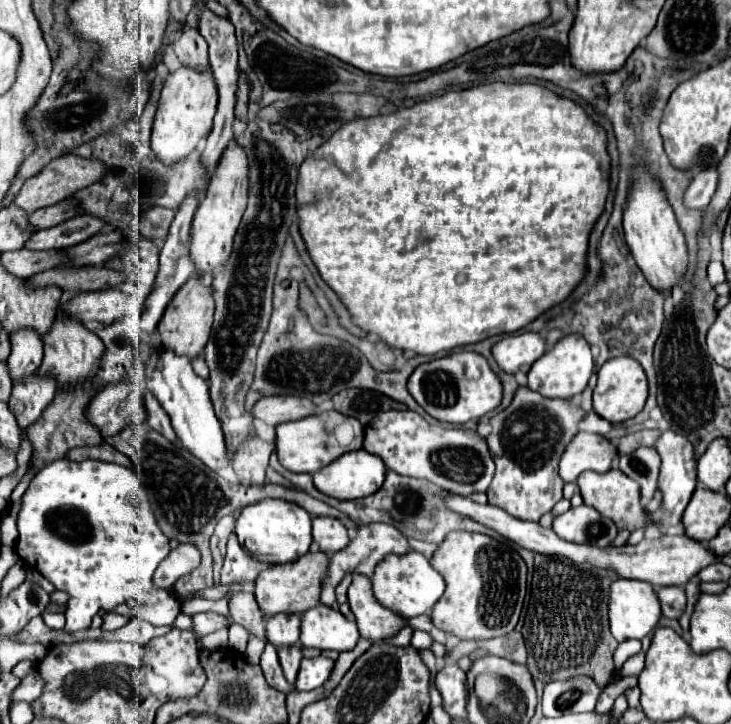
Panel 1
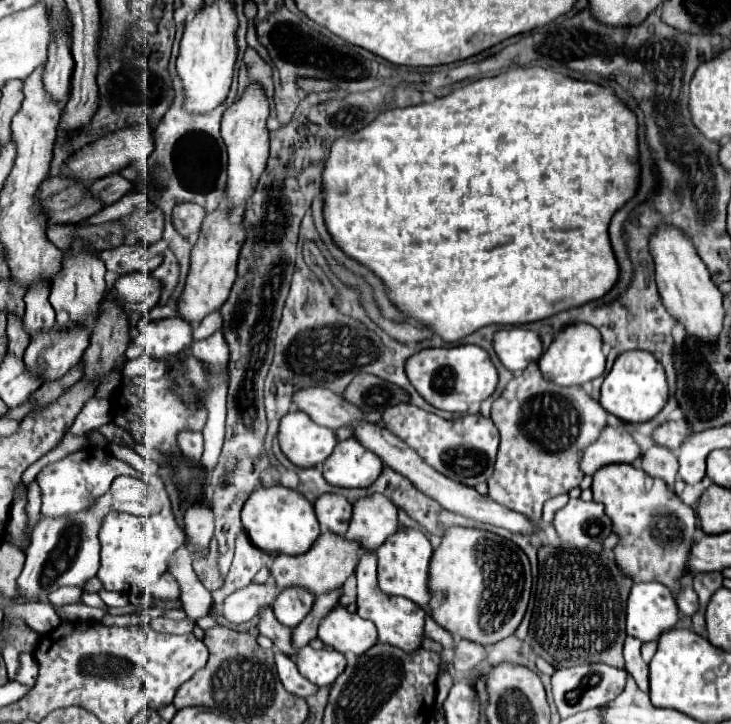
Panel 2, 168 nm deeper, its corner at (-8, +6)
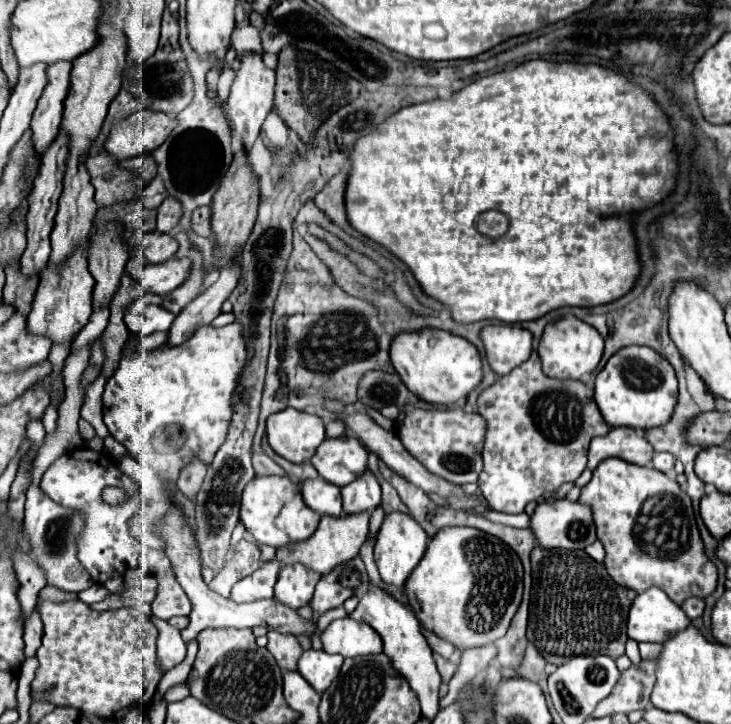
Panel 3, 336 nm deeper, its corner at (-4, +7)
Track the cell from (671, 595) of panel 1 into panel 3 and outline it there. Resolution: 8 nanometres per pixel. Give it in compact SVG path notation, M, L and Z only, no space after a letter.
M687 598L687 600L681 604L681 608L683 608L683 612L685 612L691 620L695 620L695 618L699 618L699 616L703 614L705 602L703 602L701 598Z

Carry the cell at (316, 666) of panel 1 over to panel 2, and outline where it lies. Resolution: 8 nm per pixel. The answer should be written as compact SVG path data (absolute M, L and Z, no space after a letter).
M309 645L301 649L301 653L297 653L295 661L297 661L299 673L303 673L317 687L331 685L347 665L347 659L343 653L325 651L325 649L315 651Z

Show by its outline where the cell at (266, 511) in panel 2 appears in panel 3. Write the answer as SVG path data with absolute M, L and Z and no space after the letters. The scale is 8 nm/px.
M265 476L249 482L241 496L239 518L257 544L267 544L273 548L283 548L287 544L311 538L321 520L321 516L309 510L303 502L299 484L295 484L287 476Z

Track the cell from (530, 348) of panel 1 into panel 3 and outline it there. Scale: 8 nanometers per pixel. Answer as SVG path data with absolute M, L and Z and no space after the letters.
M489 324L481 330L481 340L485 344L489 366L495 374L505 376L519 364L523 364L533 346L531 332L511 324Z

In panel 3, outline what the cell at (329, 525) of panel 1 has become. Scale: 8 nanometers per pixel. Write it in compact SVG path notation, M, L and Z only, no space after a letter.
M323 478L315 480L305 480L301 484L301 494L305 504L315 510L321 516L333 516L339 518L343 514L343 504L341 504L341 488L329 484Z

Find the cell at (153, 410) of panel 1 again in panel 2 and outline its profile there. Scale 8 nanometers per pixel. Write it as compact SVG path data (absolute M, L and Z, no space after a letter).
M183 431L179 435L179 447L183 451L185 457L189 457L189 461L199 463L201 453L203 453L203 435L201 433L191 433L191 431Z

